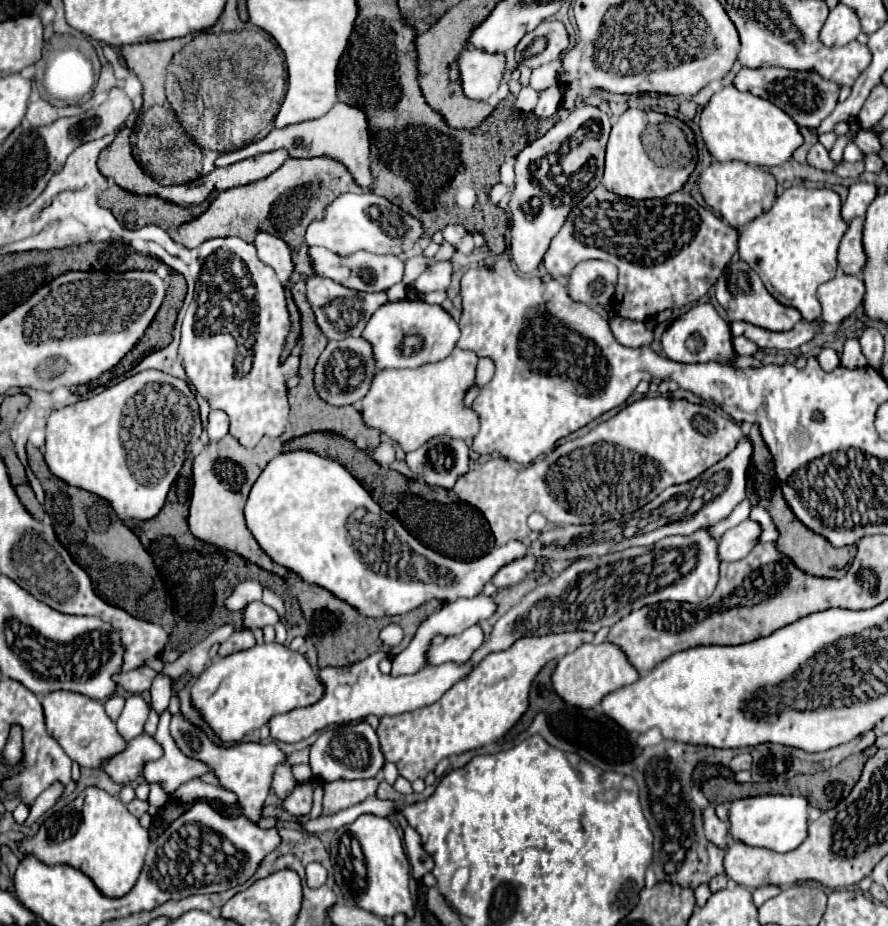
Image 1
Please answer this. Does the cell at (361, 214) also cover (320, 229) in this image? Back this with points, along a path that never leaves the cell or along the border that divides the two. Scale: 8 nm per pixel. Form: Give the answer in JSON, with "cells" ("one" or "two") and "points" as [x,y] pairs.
{"cells":"one","points":[[340,218]]}

